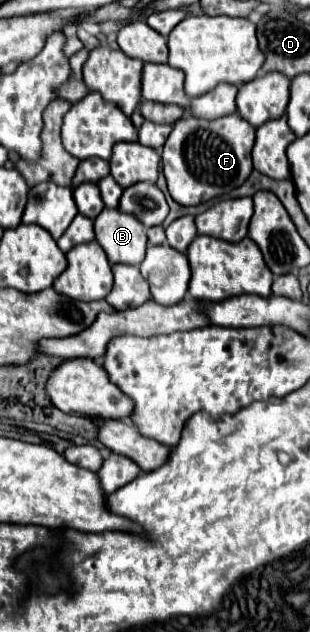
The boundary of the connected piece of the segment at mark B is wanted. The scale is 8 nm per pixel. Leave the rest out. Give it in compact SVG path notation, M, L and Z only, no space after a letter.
M103 209L95 219L95 239L107 253L109 263L139 265L145 259L145 225L119 209Z

